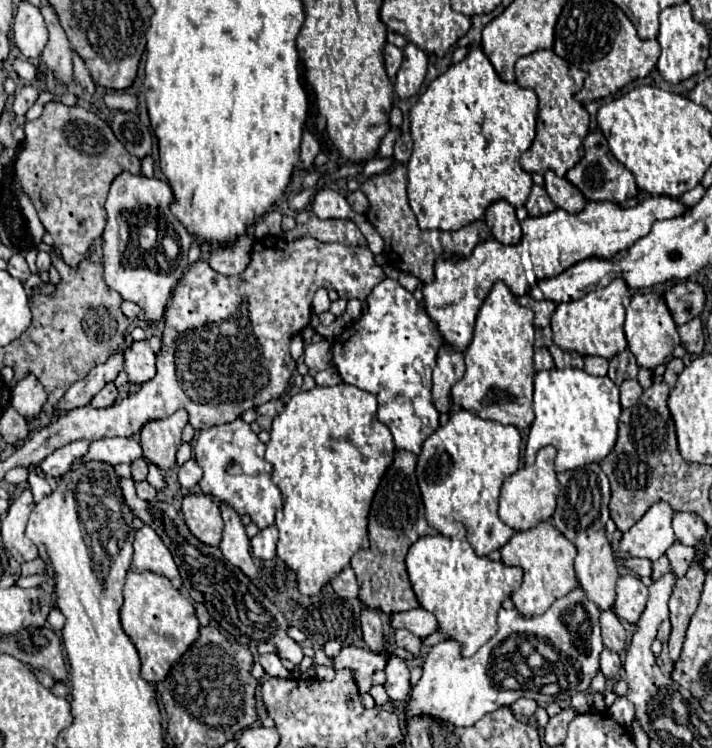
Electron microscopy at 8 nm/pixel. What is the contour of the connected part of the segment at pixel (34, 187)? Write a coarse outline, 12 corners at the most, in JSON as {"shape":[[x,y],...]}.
{"shape":[[82,106],[24,126],[18,186],[68,266],[140,160]]}

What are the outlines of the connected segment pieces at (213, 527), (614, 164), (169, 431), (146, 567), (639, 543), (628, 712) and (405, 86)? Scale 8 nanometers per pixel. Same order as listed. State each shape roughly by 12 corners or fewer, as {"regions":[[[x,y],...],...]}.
{"regions":[[[188,494],[184,522],[208,546],[222,538],[220,506],[212,496]],[[602,132],[584,138],[584,158],[566,178],[588,202],[624,202],[634,176]],[[188,412],[142,428],[144,458],[168,470],[176,464]],[[150,526],[136,532],[132,566],[136,572],[166,576],[182,586],[170,550]],[[656,502],[620,540],[616,558],[658,560],[674,542],[674,510]],[[626,696],[608,708],[608,716],[628,728],[634,706]],[[408,42],[394,88],[410,98],[420,90],[428,64],[426,52]]]}

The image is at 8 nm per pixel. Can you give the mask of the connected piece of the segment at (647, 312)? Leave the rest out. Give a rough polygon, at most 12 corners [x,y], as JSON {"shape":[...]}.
{"shape":[[638,292],[624,332],[636,364],[654,370],[680,344],[664,298]]}

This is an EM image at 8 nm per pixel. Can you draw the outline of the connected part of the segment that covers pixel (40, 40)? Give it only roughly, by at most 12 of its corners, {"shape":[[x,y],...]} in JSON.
{"shape":[[20,2],[14,44],[26,58],[38,58],[48,42],[40,10]]}

